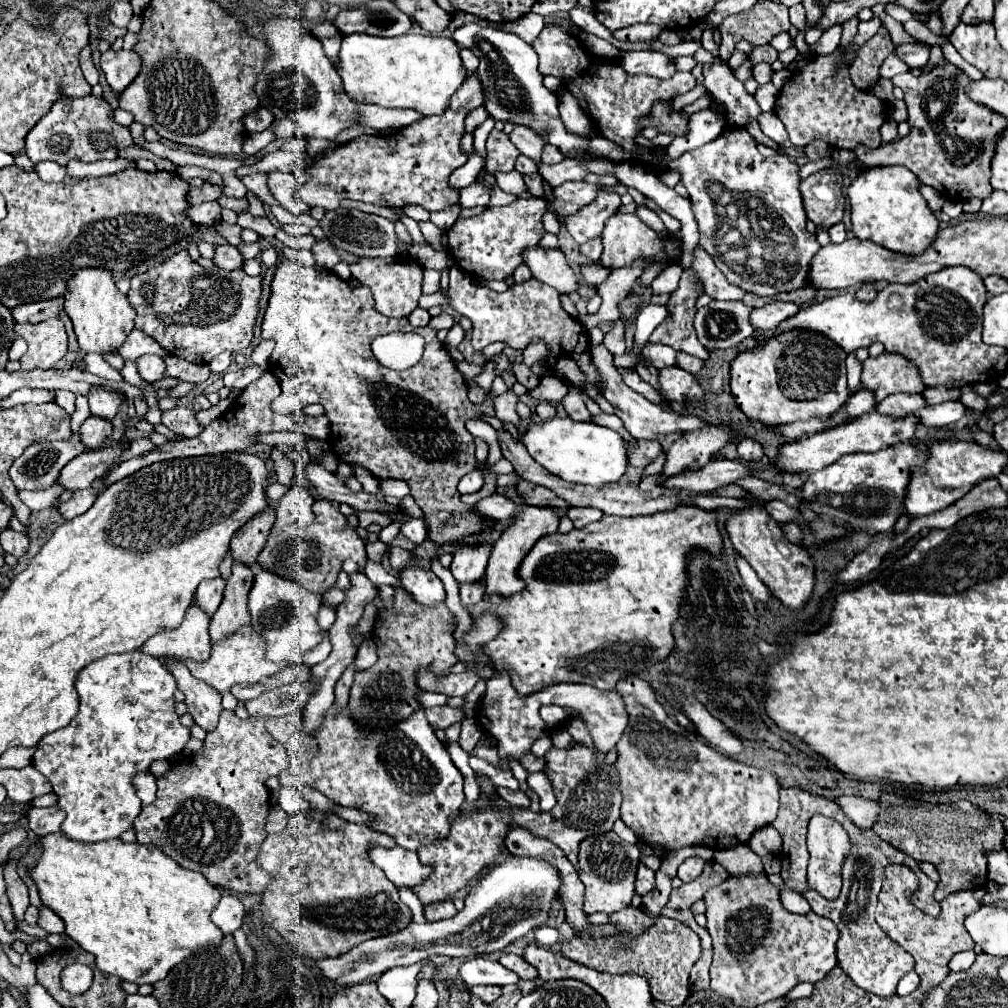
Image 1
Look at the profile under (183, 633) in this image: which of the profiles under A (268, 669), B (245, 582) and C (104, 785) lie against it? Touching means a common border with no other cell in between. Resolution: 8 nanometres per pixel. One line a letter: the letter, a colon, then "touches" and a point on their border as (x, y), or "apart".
A: touches (201, 660)
B: touches (209, 630)
C: touches (149, 654)

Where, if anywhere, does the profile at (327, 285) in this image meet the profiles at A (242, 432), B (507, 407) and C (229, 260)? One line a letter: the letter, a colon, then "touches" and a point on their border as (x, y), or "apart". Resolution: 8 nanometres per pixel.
A: touches (277, 396)
B: touches (493, 405)
C: apart

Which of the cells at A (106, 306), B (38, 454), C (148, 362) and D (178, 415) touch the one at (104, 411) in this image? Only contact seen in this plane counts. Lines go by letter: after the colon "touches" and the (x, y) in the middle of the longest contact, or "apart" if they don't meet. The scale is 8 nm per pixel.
A: apart
B: touches (88, 404)
C: apart
D: apart

